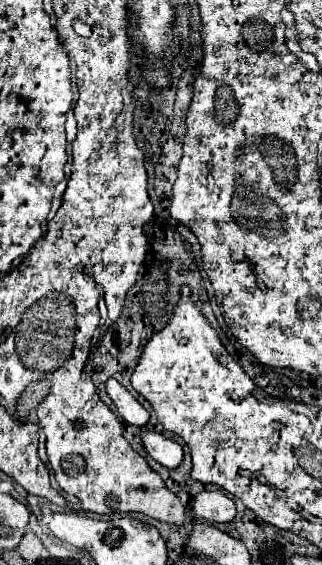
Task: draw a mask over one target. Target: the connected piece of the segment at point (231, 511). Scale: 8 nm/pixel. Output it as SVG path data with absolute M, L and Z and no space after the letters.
M204 491L193 499L190 511L192 521L206 521L210 525L228 523L236 515L236 505L232 499L228 499L222 491Z

